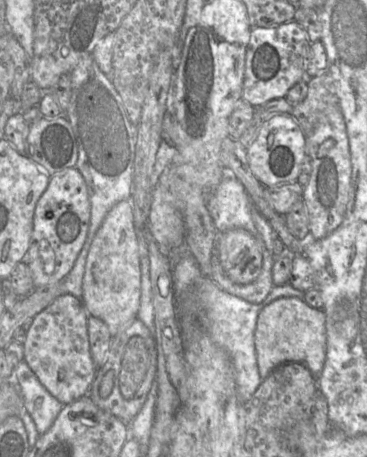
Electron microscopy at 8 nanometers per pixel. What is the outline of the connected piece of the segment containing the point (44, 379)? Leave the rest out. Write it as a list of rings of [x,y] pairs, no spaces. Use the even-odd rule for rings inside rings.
[[[62,294],[33,318],[23,342],[24,361],[40,383],[63,405],[87,395],[97,373],[90,353],[88,317],[79,298]]]

